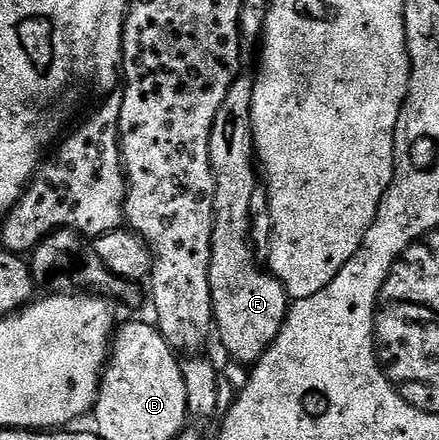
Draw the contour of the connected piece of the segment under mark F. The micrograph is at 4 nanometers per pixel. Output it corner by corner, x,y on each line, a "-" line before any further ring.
236,77
221,108
217,108
217,120
213,120
213,132
209,140
209,160
215,181
215,219
213,219
213,236
211,237
211,263
209,264
209,288
211,289
211,312
217,338
239,362
254,364
261,355
271,347
273,340
283,327
287,318
289,299
287,289
275,279
274,274
259,267
257,257
251,244
251,201
257,189
257,151
255,137
251,134
251,101
253,100
253,82
250,77

